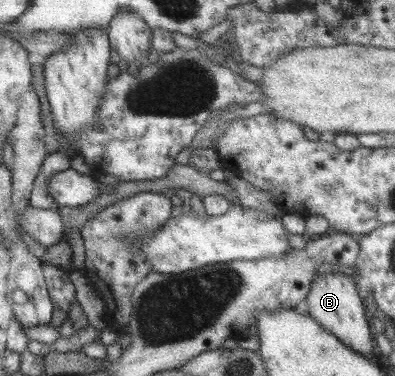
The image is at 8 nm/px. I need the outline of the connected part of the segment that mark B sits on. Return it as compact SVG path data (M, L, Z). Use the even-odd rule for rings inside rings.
M337 271L323 275L315 273L304 302L304 312L319 323L319 326L323 327L325 331L329 331L339 343L349 346L366 357L374 358L372 356L372 335L361 301L351 277L337 273Z

